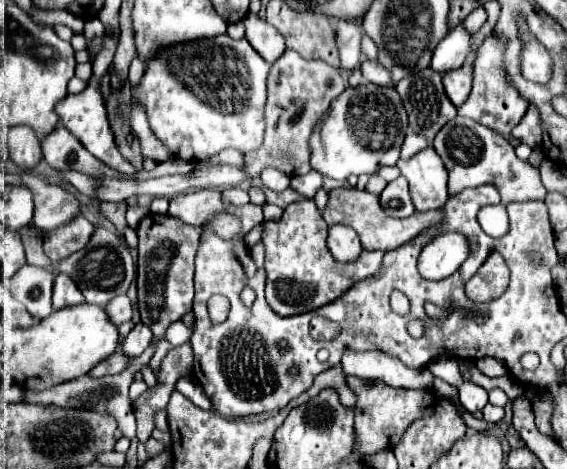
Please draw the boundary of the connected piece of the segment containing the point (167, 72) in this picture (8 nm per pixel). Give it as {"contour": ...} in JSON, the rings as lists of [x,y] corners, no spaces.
{"contour":[[[221,34],[221,36],[213,36],[213,38],[201,38],[201,40],[191,40],[191,42],[179,42],[173,46],[165,46],[161,50],[157,50],[151,60],[147,60],[145,66],[145,74],[139,80],[139,84],[131,90],[131,102],[137,106],[145,108],[149,126],[153,130],[153,134],[169,148],[169,152],[179,158],[179,160],[205,160],[213,154],[217,154],[223,148],[237,148],[243,154],[251,154],[255,152],[261,144],[263,144],[263,136],[265,136],[265,102],[267,102],[267,70],[271,68],[271,64],[267,64],[247,42],[247,38],[241,40],[233,40],[229,34]]]}

